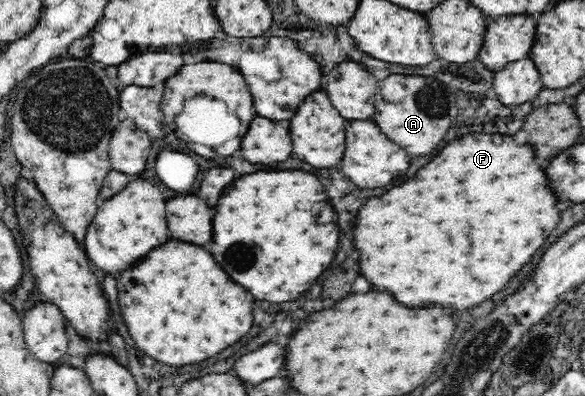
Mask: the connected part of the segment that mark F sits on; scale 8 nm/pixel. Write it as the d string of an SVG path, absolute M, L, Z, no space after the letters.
M470 133L462 139L448 143L438 157L434 157L426 167L422 167L414 179L406 181L402 187L392 187L382 197L372 197L358 213L358 227L354 235L354 245L360 249L360 267L362 273L370 279L374 287L380 291L388 291L396 297L396 301L408 307L426 307L426 305L440 305L440 307L454 307L454 309L468 309L488 301L494 293L502 291L510 279L514 279L520 269L534 257L534 253L544 245L548 235L560 223L560 211L556 209L558 201L554 201L554 193L546 189L546 177L542 177L542 167L534 161L534 153L530 153L530 145L518 145L510 135L500 135L500 143L494 141L496 135L478 135Z

